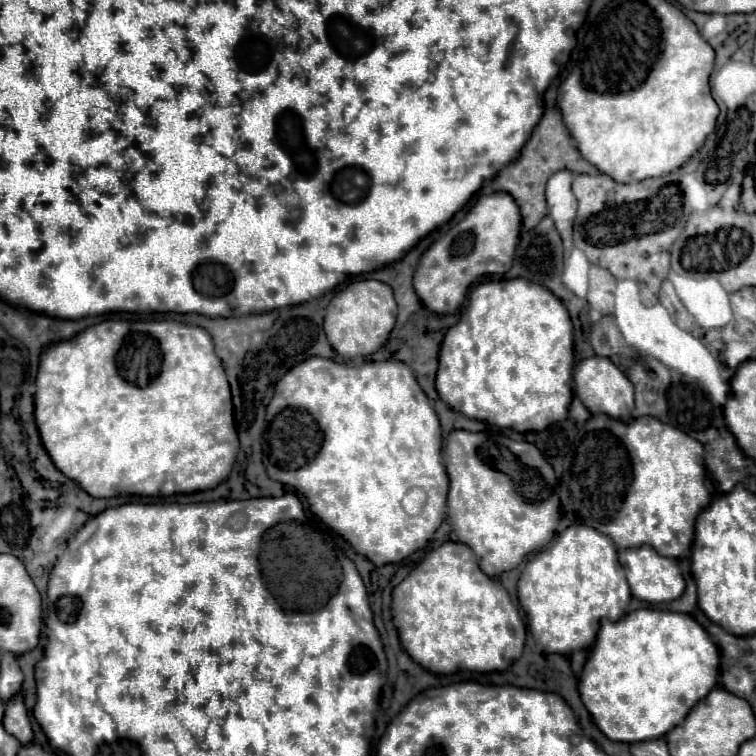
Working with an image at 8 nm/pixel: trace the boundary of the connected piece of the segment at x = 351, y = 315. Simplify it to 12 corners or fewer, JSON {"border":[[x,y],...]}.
{"border":[[349,283],[325,315],[343,359],[373,355],[397,317],[393,289]]}

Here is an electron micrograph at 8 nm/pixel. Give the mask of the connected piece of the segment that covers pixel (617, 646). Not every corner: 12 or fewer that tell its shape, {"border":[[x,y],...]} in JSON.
{"border":[[685,613],[601,619],[579,677],[595,725],[663,737],[717,683]]}

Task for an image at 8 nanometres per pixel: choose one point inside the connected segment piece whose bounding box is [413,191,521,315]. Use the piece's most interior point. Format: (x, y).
(485, 241)

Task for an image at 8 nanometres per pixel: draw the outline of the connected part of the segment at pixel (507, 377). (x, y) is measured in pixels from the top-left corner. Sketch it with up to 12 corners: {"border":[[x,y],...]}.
{"border":[[527,279],[479,283],[435,387],[519,433],[567,419],[573,325]]}

